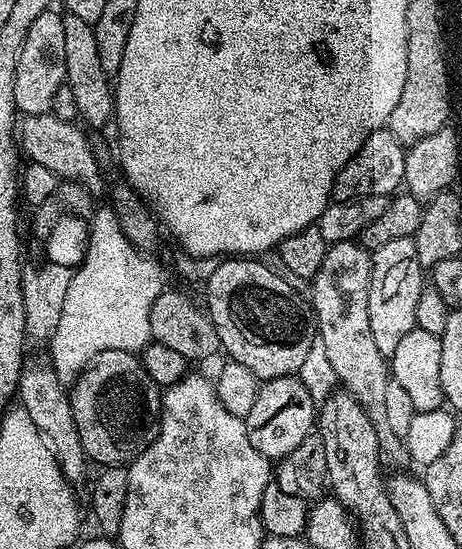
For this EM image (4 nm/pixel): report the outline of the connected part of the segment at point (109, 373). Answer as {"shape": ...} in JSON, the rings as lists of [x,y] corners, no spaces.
{"shape":[[[132,351],[99,353],[73,380],[68,392],[79,441],[97,465],[128,465],[153,444],[161,428],[162,388],[145,371]]]}

